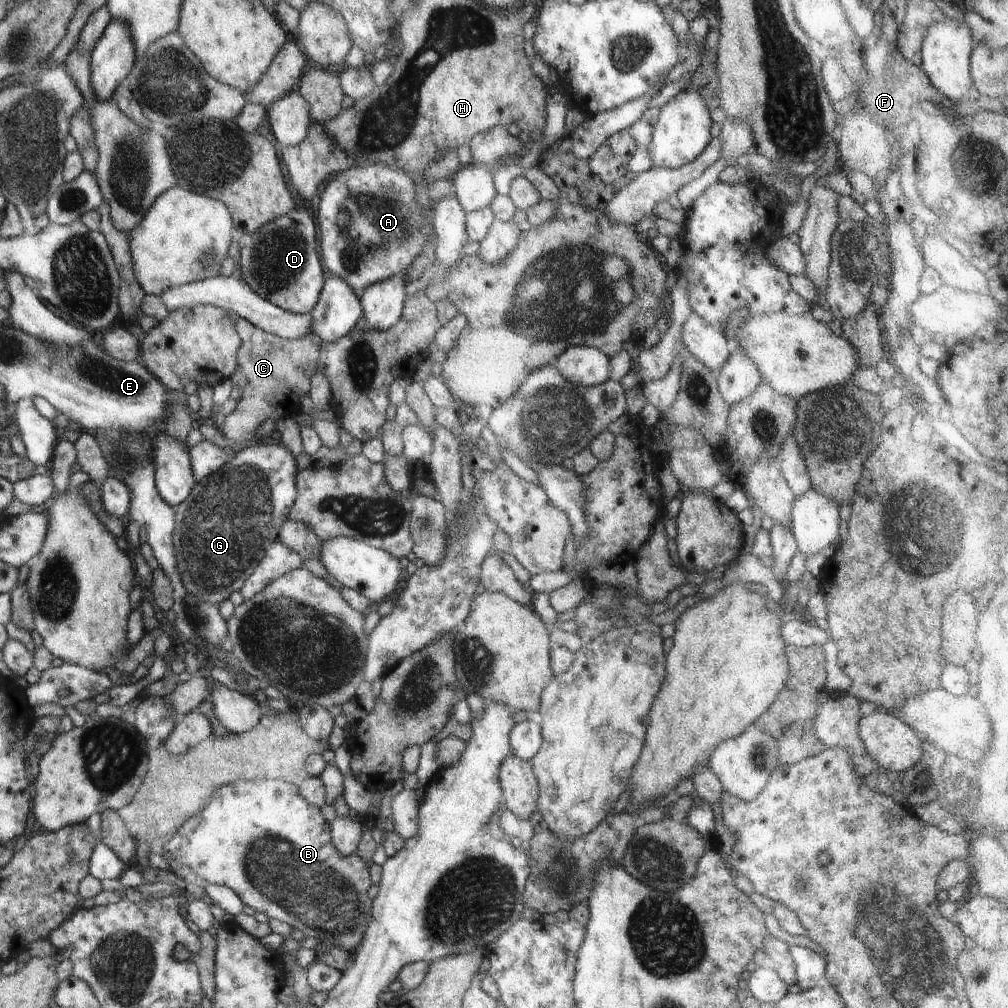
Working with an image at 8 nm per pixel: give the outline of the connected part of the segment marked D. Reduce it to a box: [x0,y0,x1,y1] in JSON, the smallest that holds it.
[240,210,324,315]

